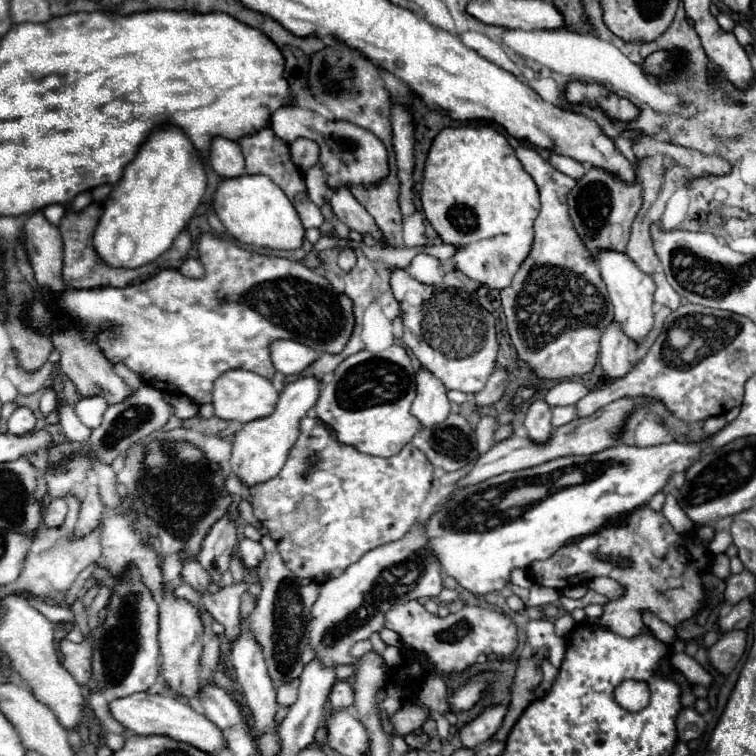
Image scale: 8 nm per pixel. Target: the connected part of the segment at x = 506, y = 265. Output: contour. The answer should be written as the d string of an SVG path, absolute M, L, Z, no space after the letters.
M488 124L440 130L428 150L420 200L424 216L430 220L442 242L458 246L458 252L452 258L454 268L462 270L468 278L496 290L502 290L512 282L514 272L520 268L526 252L530 252L534 238L532 226L540 212L540 198L538 186L522 168L504 134Z

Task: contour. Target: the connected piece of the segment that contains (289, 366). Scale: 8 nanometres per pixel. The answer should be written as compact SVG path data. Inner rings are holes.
M282 338L270 344L270 358L278 372L290 376L300 374L306 366L310 366L318 358L318 352L300 342Z

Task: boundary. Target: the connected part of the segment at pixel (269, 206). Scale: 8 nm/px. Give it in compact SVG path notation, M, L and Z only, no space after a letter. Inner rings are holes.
M244 174L222 180L214 192L212 206L228 234L242 244L266 246L274 250L296 250L302 246L302 222L298 220L298 214L286 194L268 176Z

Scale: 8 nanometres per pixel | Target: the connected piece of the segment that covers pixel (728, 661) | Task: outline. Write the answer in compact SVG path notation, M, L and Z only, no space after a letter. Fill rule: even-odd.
M746 630L724 632L722 638L710 648L710 662L722 674L730 674L746 650Z

